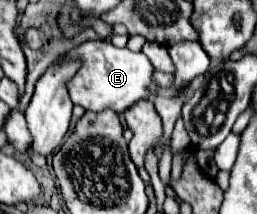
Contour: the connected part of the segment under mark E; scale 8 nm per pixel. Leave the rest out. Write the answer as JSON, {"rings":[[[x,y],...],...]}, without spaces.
{"rings":[[[85,41],[73,51],[65,53],[65,61],[81,61],[79,71],[67,83],[71,101],[81,105],[87,111],[103,111],[113,109],[123,113],[127,107],[137,103],[139,99],[147,99],[151,93],[157,93],[157,85],[151,81],[153,65],[143,53],[133,53],[127,47],[119,49],[109,41]]]}

